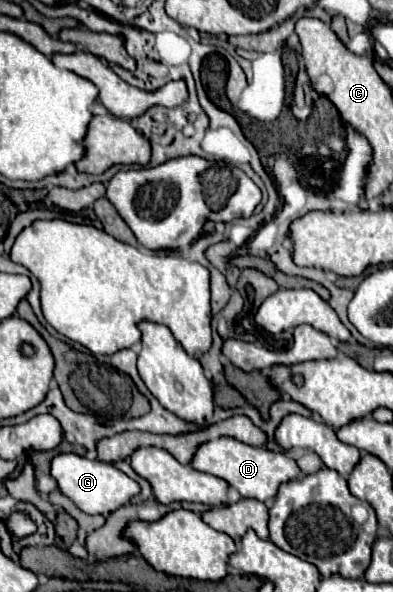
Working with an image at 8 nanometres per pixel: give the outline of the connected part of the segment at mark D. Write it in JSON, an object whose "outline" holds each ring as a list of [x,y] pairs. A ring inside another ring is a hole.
{"outline":[[[218,438],[212,442],[206,442],[198,448],[192,466],[200,472],[208,472],[214,476],[224,478],[232,488],[236,488],[244,498],[254,498],[260,502],[272,502],[278,486],[288,480],[300,478],[300,468],[294,458],[288,458],[282,452],[272,452],[266,448],[254,448],[244,442],[238,442],[234,438]]]}

